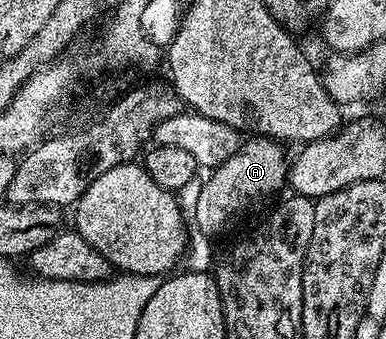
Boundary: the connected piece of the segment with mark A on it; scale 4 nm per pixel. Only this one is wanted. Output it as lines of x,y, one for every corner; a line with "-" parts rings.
259,136
248,141
234,152
234,156
211,171
212,178
203,179
194,211
195,229
208,238
215,239
216,234
222,233
247,208
248,202
268,198
275,190
285,189
290,162
287,157
284,159
284,154
280,151
281,143

